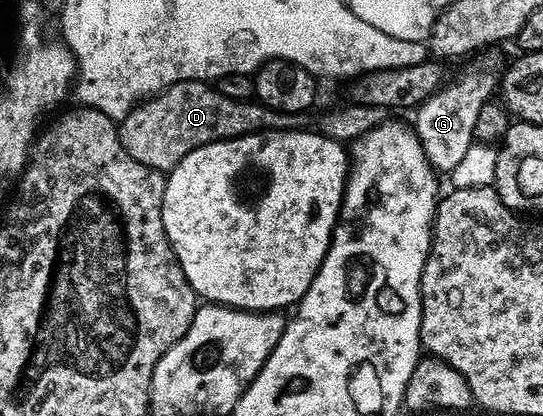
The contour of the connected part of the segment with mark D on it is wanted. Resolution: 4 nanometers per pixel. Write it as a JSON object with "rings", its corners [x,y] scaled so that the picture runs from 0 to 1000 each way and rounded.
{"rings":[[[339,192],[287,224],[245,257],[221,291],[223,339],[263,399],[309,418],[352,361],[398,337],[424,337],[457,317],[529,317],[549,305],[545,276],[495,260],[471,238],[435,240],[407,226],[374,192]]]}

